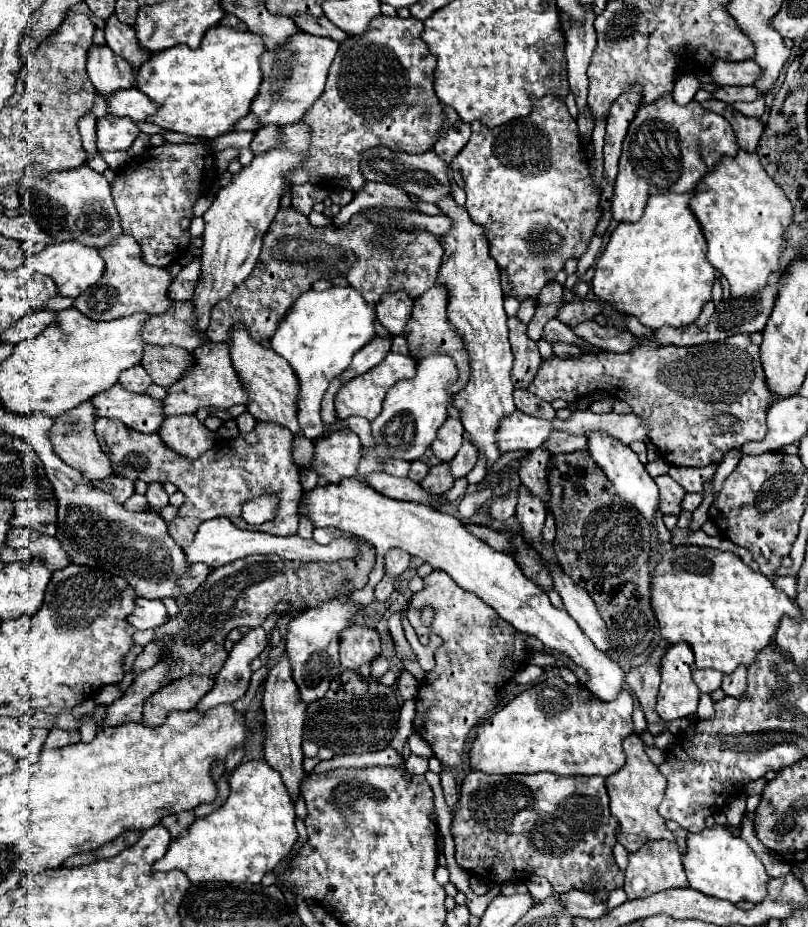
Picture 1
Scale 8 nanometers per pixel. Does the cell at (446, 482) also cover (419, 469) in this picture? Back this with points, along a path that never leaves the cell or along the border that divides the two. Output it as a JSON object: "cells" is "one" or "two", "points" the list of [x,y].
{"cells":"two","points":[[419,483],[428,475],[430,466]]}

